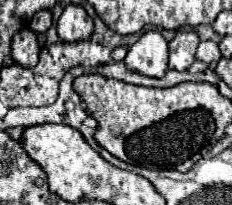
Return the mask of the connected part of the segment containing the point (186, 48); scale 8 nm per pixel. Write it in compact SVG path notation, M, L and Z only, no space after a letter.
M177 31L169 43L169 69L185 71L195 61L195 51L199 45L199 35L195 31Z

